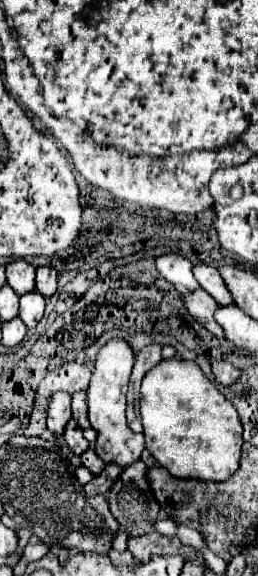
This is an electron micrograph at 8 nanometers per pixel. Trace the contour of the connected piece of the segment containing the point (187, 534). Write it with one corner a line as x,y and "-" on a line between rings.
177,526
177,538
181,540
181,544
185,546
193,546
193,548
205,548
205,540
197,530
185,528
185,526

